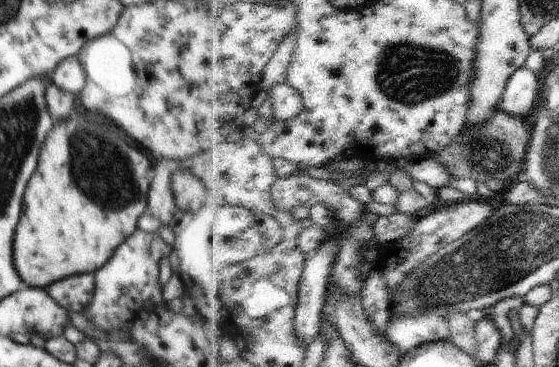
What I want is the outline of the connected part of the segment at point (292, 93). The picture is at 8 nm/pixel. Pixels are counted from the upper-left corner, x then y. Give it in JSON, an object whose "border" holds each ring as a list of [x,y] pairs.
{"border":[[[289,82],[274,86],[271,94],[275,106],[274,120],[278,122],[290,122],[306,110],[304,95]]]}

